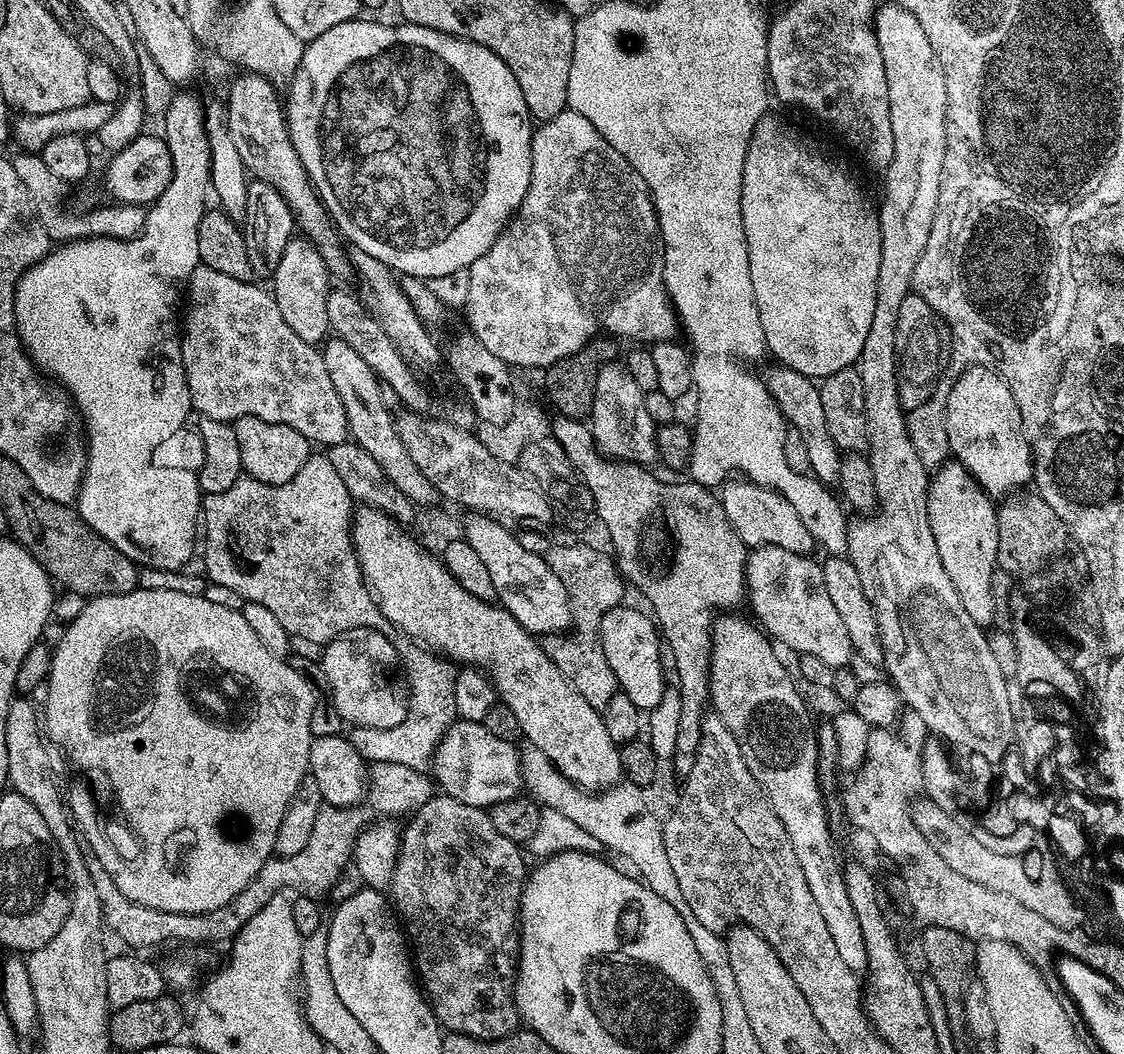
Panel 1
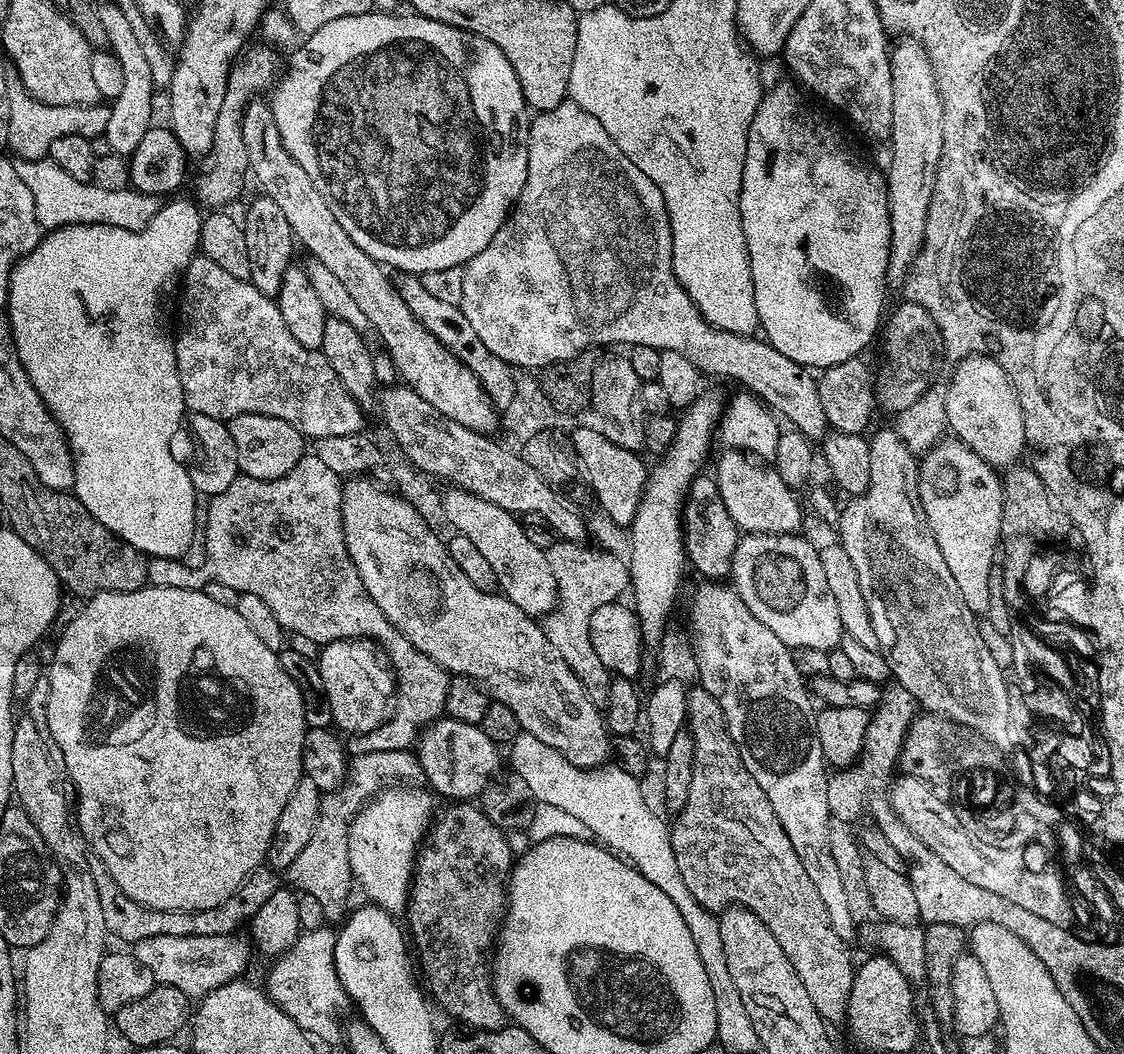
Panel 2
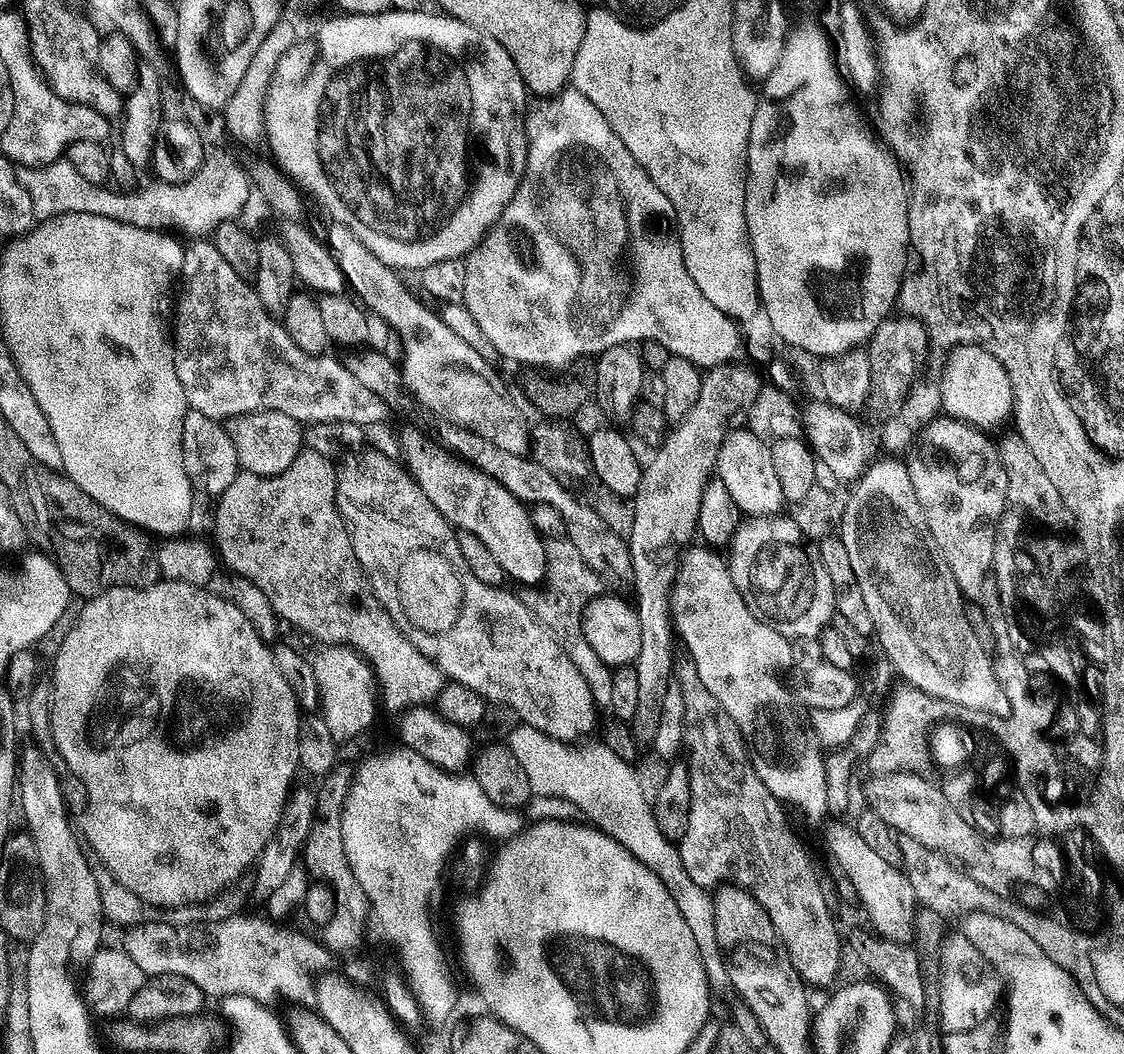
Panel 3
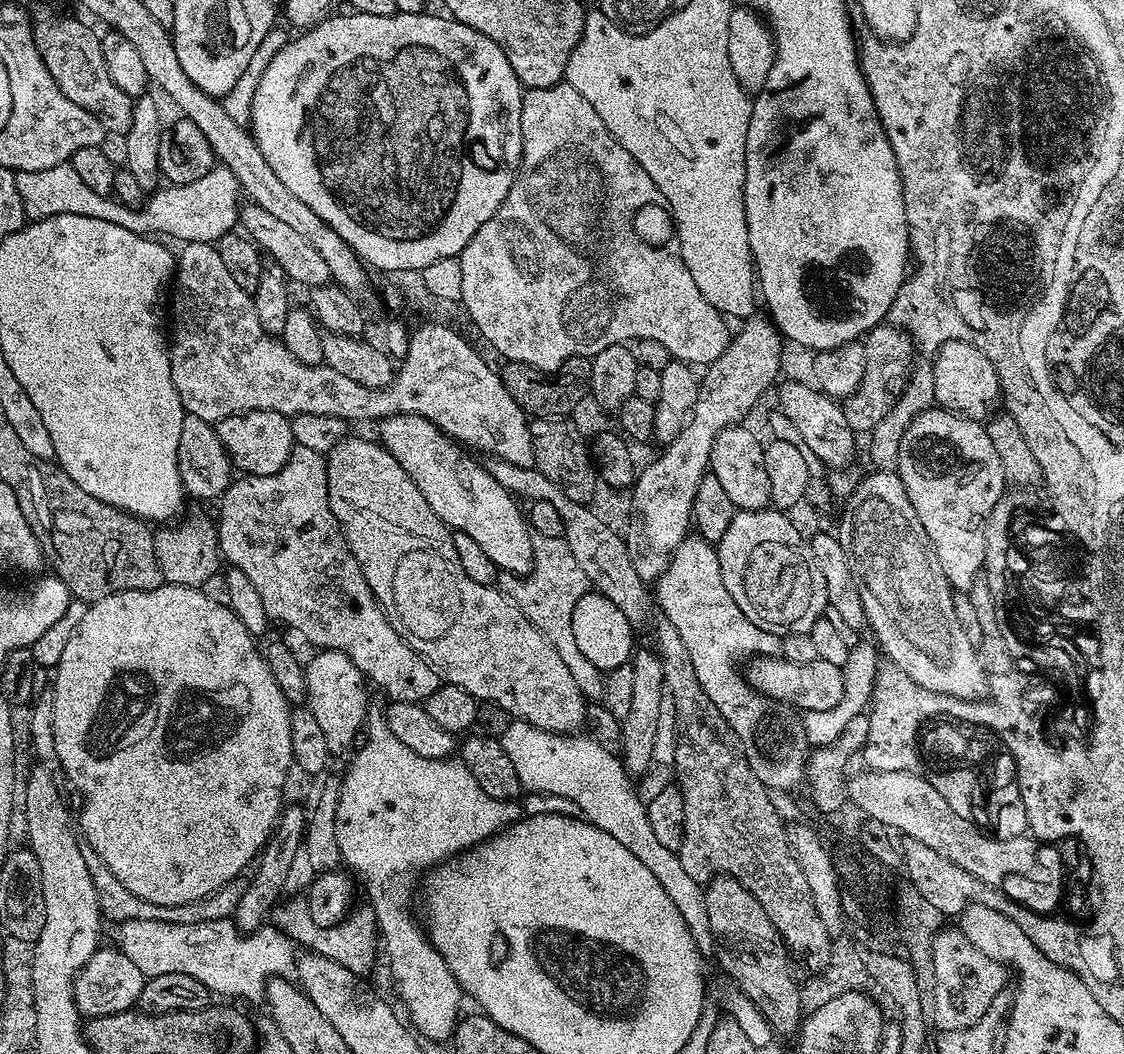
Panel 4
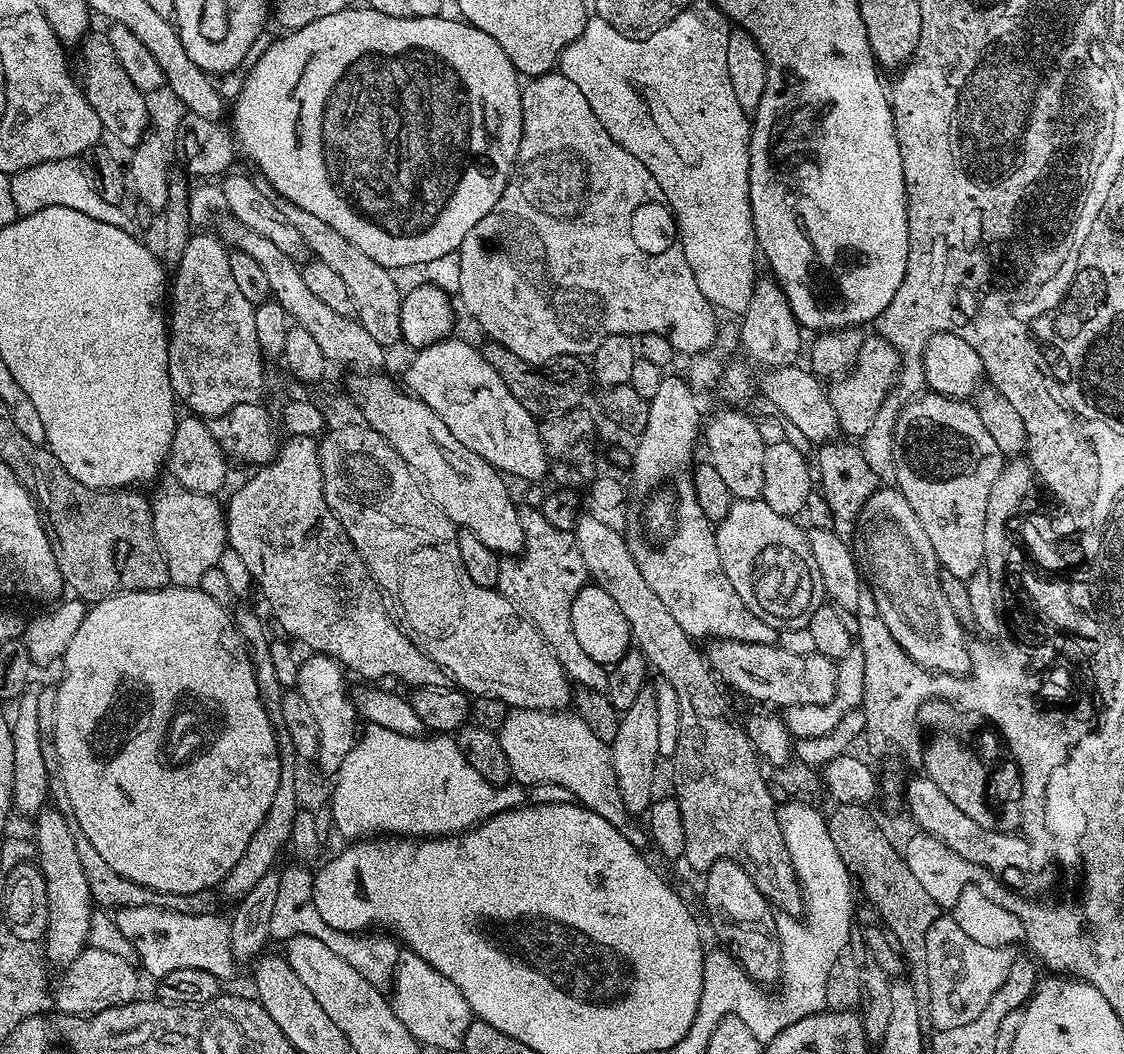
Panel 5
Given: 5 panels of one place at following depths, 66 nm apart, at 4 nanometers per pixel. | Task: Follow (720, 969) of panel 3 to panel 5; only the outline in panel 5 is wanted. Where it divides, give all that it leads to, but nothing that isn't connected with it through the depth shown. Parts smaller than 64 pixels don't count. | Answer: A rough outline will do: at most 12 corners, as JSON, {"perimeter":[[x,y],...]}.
{"perimeter":[[568,710],[509,711],[511,779],[556,783],[649,847],[618,794],[609,745]]}

